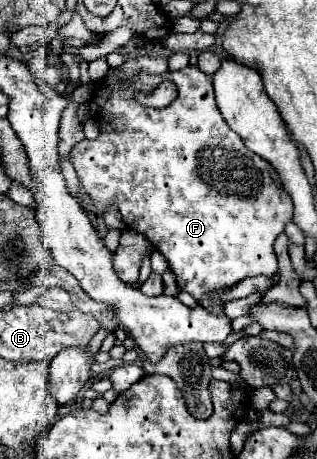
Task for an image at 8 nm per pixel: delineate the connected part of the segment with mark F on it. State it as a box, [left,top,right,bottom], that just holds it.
[70,66,292,314]

